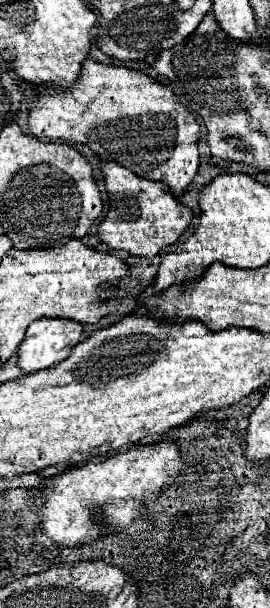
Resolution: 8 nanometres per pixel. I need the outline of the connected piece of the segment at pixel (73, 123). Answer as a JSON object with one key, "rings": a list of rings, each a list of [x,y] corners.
{"rings":[[[85,59],[81,69],[81,79],[77,85],[65,91],[41,91],[37,101],[29,109],[29,127],[31,133],[37,137],[47,137],[51,141],[71,141],[71,143],[85,143],[93,153],[101,159],[121,163],[123,167],[131,169],[133,173],[167,183],[175,195],[181,195],[185,187],[197,173],[199,167],[199,151],[197,141],[201,133],[201,125],[197,119],[179,103],[179,97],[167,83],[159,83],[153,77],[145,75],[143,71],[117,67],[117,65],[103,65],[93,59]]]}

